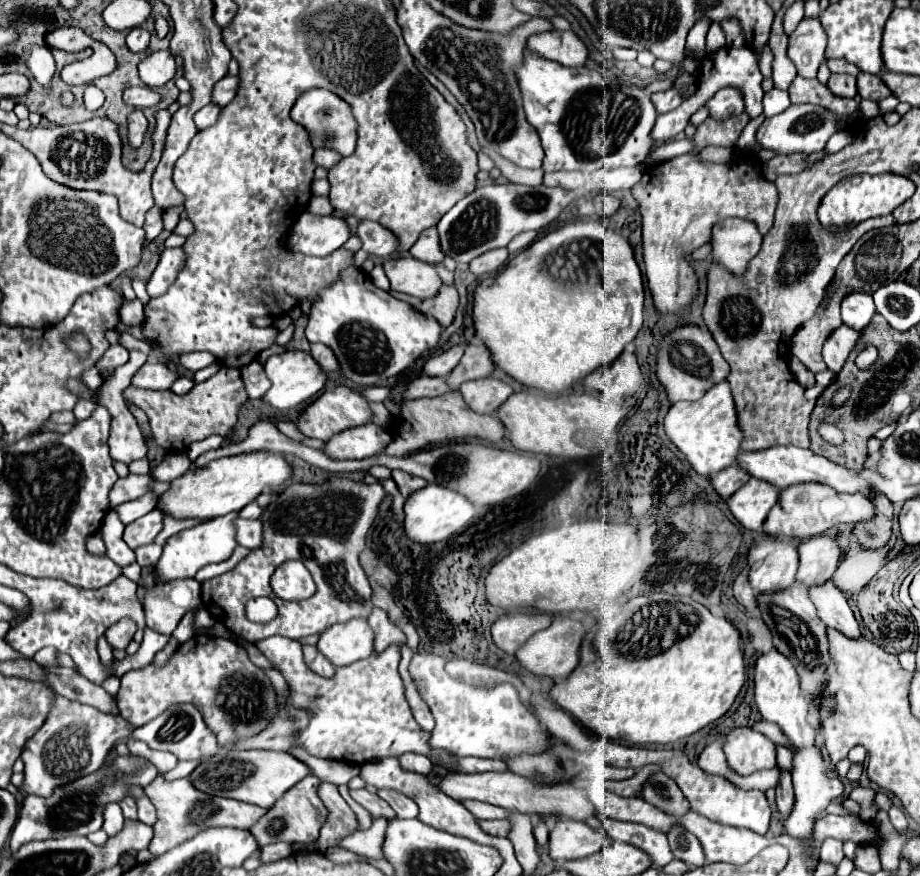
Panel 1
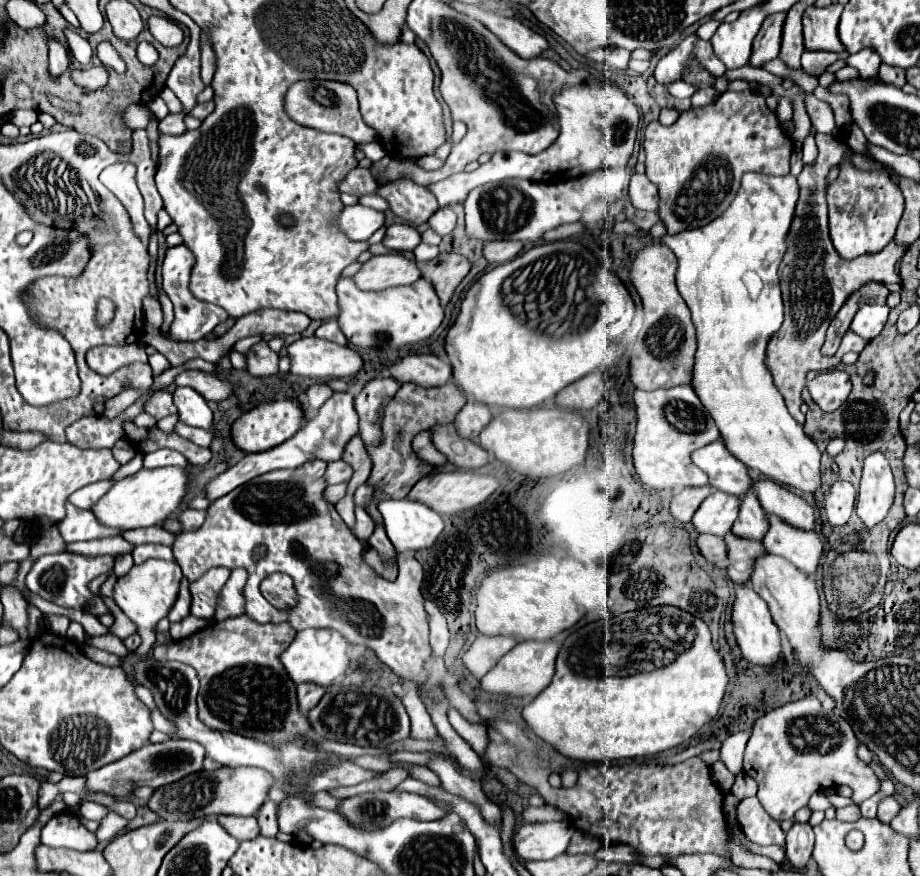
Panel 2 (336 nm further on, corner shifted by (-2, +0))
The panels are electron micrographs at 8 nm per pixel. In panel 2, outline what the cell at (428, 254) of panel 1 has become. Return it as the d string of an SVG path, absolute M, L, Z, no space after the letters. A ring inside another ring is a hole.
M442 207L430 217L428 225L432 231L436 231L438 235L444 237L444 235L452 233L452 229L456 227L456 213L450 207Z

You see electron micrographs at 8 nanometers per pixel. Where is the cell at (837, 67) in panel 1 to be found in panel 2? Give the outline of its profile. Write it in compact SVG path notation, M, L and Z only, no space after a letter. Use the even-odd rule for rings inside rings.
M804 51L802 69L810 75L822 75L828 65L838 59L846 59L848 53L828 53L828 51Z

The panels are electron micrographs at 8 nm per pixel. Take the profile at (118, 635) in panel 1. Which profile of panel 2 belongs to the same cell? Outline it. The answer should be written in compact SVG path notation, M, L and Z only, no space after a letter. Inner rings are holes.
M148 559L142 565L134 565L128 575L120 577L116 587L114 587L114 601L116 605L126 613L126 617L138 627L138 635L142 637L142 645L136 649L138 657L146 657L148 651L156 643L156 623L168 615L172 609L176 597L178 597L178 587L182 579L182 569L180 565L164 559Z

